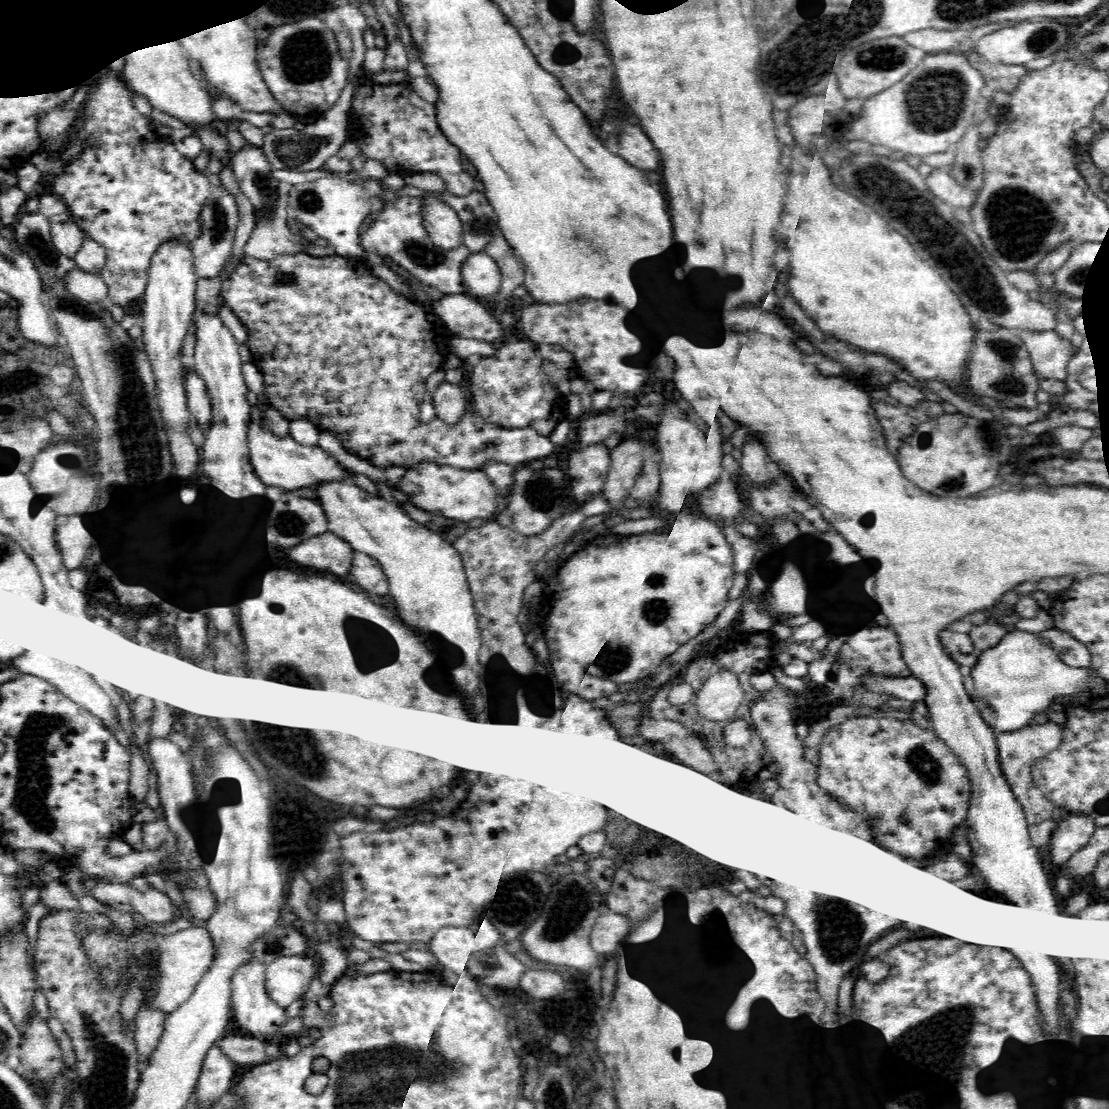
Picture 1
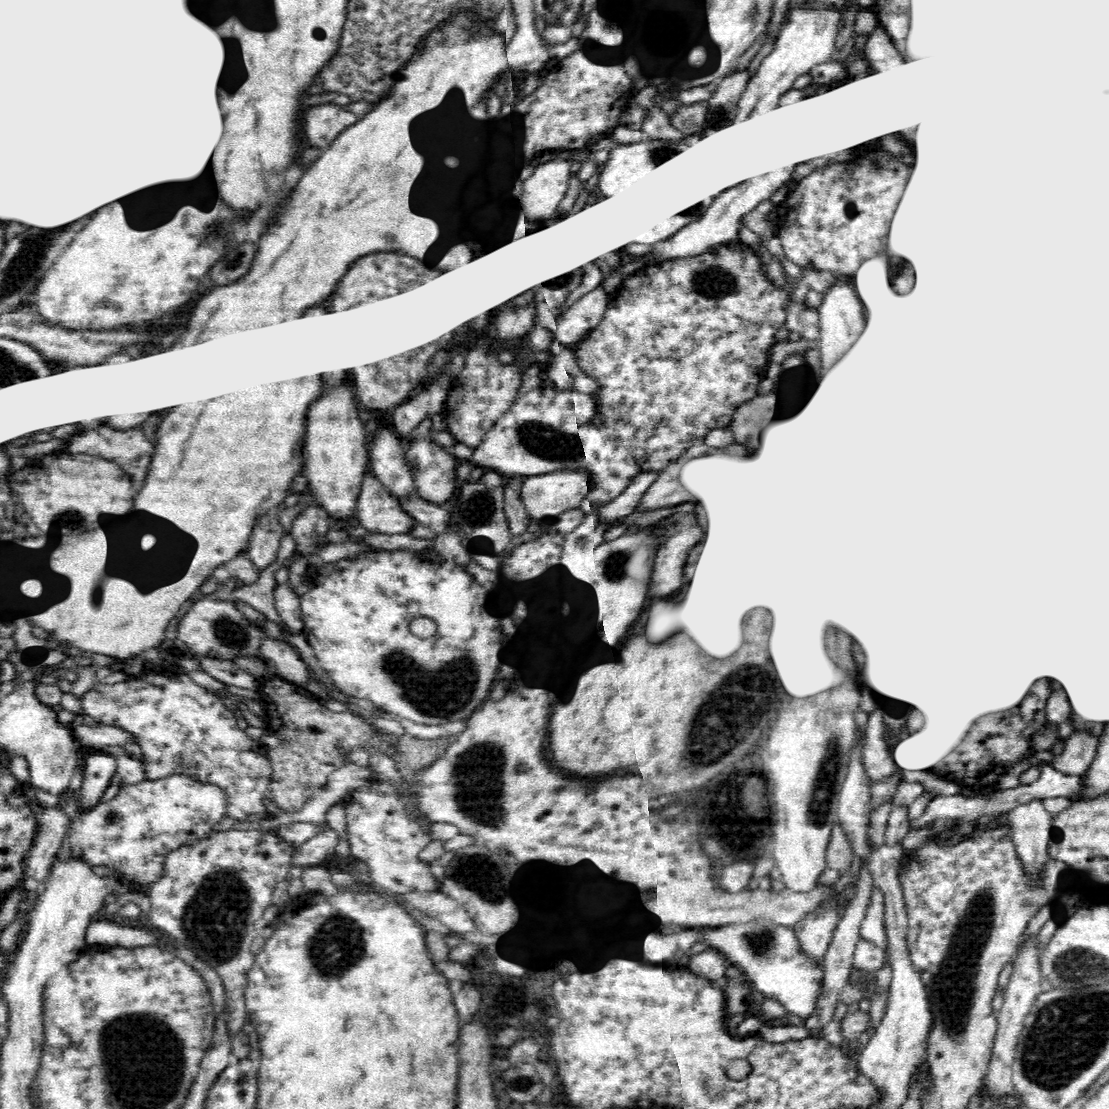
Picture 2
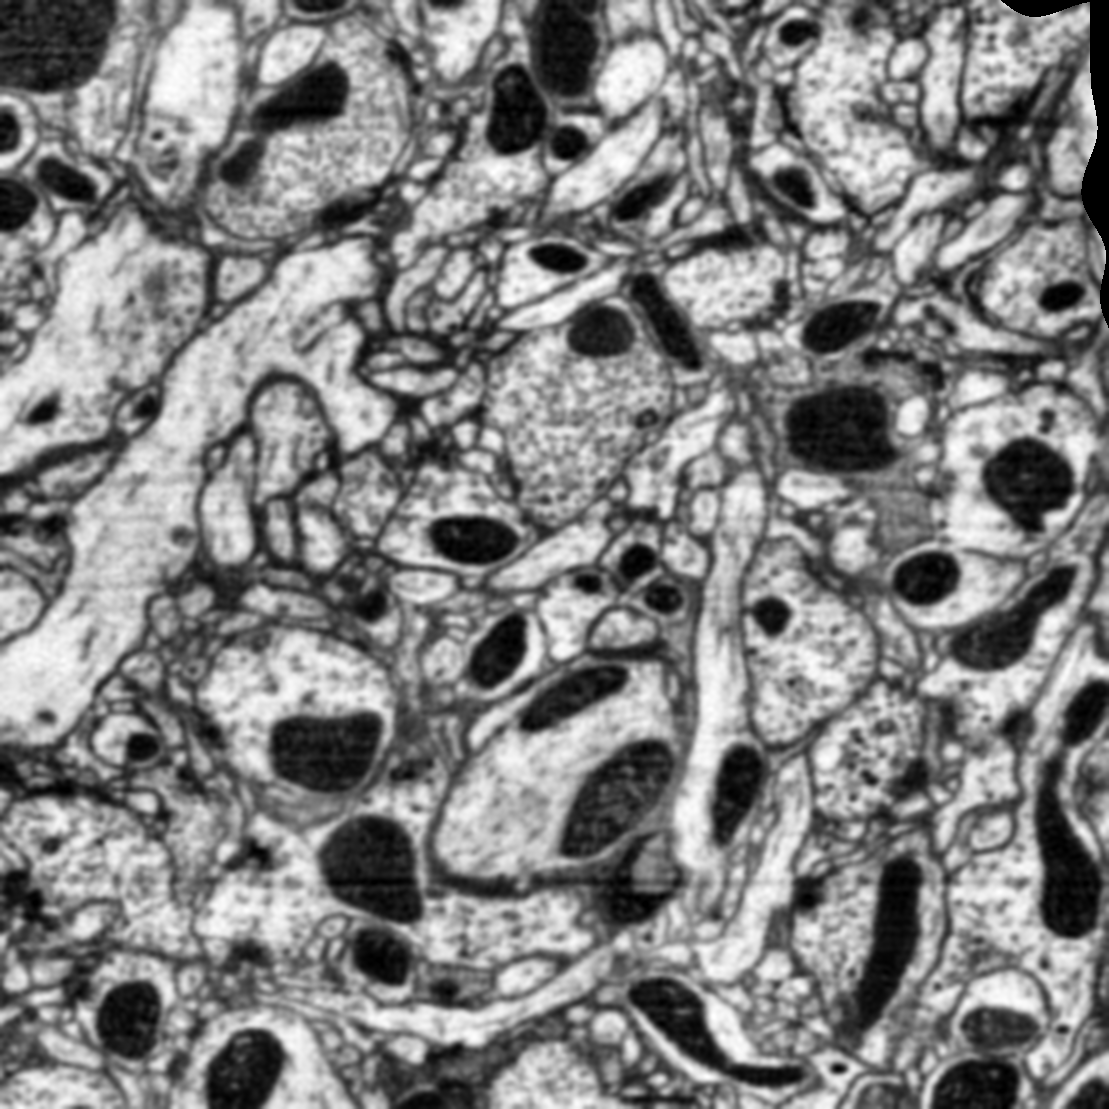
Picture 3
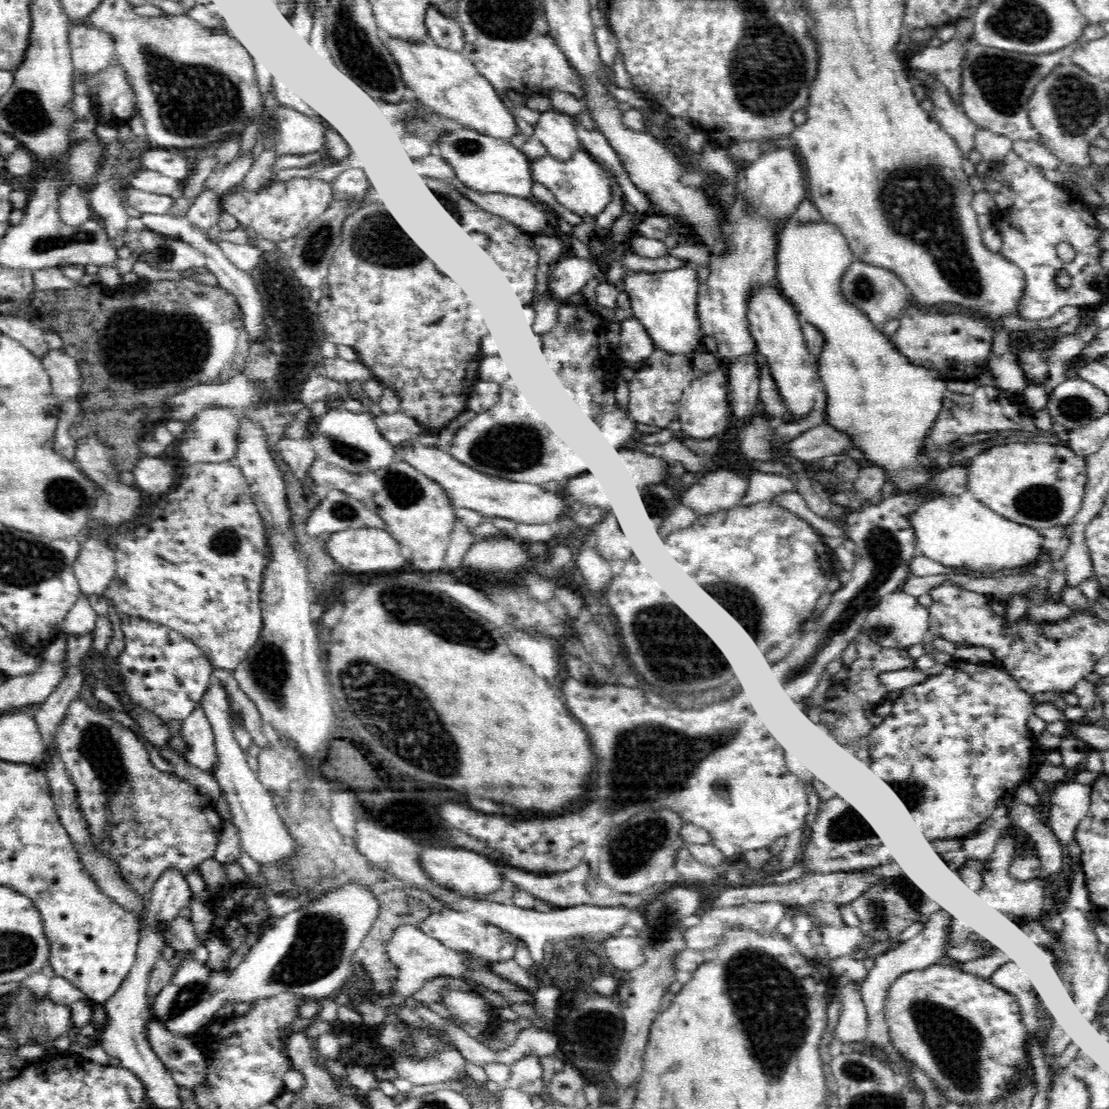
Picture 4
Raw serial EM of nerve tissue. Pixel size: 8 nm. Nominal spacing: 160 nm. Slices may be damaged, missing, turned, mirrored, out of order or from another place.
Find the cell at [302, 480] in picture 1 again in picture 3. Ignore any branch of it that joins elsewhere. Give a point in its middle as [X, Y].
[581, 543]

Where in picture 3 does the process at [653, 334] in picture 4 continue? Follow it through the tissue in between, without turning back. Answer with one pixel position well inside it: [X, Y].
[131, 537]

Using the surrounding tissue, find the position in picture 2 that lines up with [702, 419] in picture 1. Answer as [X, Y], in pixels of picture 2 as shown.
[312, 440]

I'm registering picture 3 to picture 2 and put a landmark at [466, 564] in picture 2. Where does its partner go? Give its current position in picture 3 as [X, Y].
[360, 647]

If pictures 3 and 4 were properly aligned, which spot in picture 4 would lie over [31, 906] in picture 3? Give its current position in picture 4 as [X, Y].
[1003, 782]

